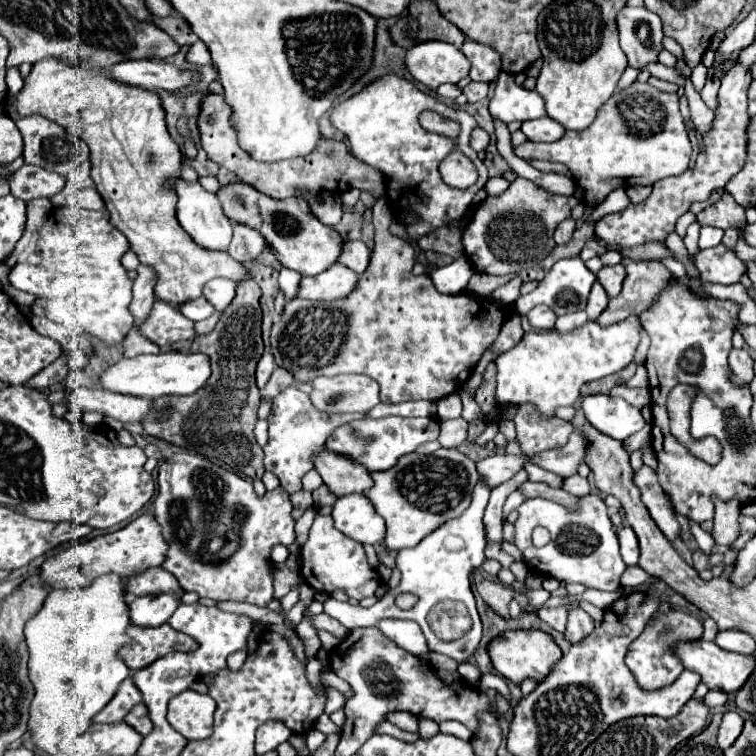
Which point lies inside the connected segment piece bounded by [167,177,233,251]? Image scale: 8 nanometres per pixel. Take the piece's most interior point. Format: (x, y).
(199, 212)

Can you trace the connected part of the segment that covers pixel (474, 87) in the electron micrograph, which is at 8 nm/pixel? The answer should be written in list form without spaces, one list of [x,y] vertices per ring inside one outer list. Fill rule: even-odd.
[[[469,83],[463,89],[463,95],[467,97],[469,103],[477,103],[477,101],[481,101],[481,99],[487,97],[487,89],[489,89],[487,83]]]

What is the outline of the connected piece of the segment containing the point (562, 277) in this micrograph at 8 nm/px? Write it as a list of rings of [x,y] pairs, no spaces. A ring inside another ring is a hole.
[[[579,257],[563,259],[557,265],[553,265],[553,269],[545,275],[545,279],[539,283],[539,287],[535,291],[531,291],[529,295],[521,295],[517,299],[517,311],[521,315],[527,315],[529,309],[533,305],[539,305],[539,303],[551,305],[551,309],[555,309],[557,315],[565,315],[565,313],[571,313],[571,311],[585,309],[587,295],[589,295],[593,283],[595,283],[595,275],[585,267],[585,263]]]

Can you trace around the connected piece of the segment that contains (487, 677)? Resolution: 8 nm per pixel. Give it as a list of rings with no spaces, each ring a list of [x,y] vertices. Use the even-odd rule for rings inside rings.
[[[491,672],[482,674],[482,676],[480,678],[479,689],[481,691],[493,689],[493,690],[496,690],[497,692],[499,692],[502,696],[504,696],[504,698],[508,702],[510,702],[512,699],[511,692],[508,688],[507,683],[503,680],[503,678],[501,678],[500,676],[495,675]]]

